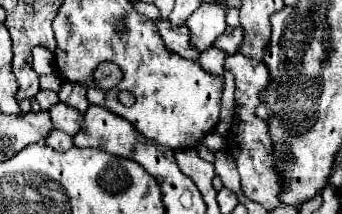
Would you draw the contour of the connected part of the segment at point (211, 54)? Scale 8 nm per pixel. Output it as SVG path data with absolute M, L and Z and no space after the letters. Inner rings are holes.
M207 48L201 58L199 58L199 64L209 70L211 74L215 76L223 76L223 60L225 60L225 52L219 50L219 48Z

